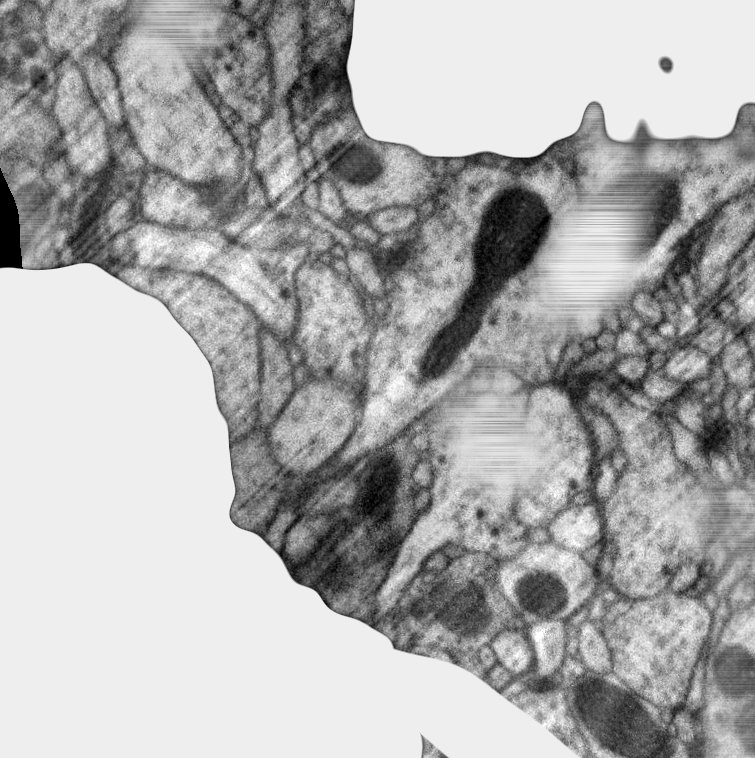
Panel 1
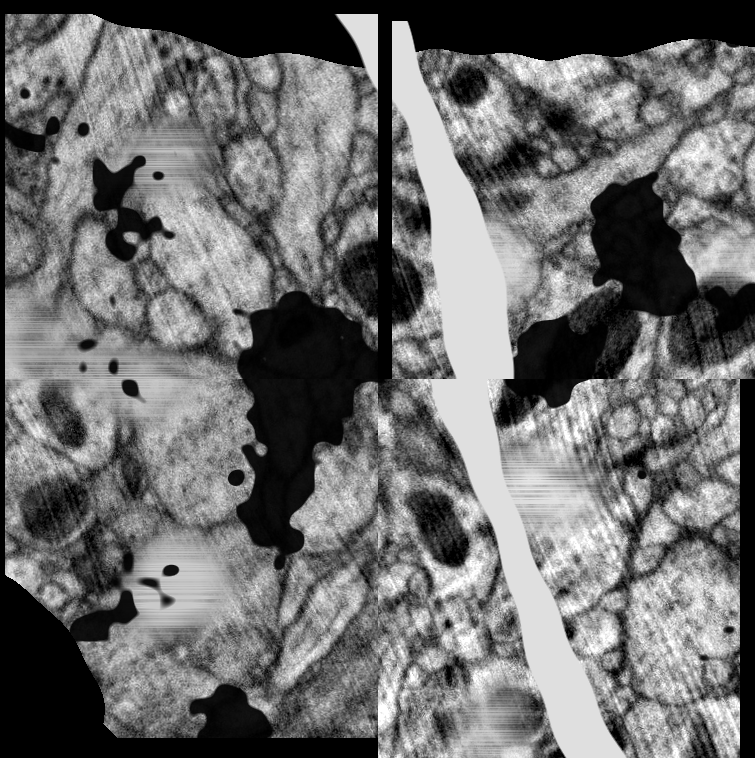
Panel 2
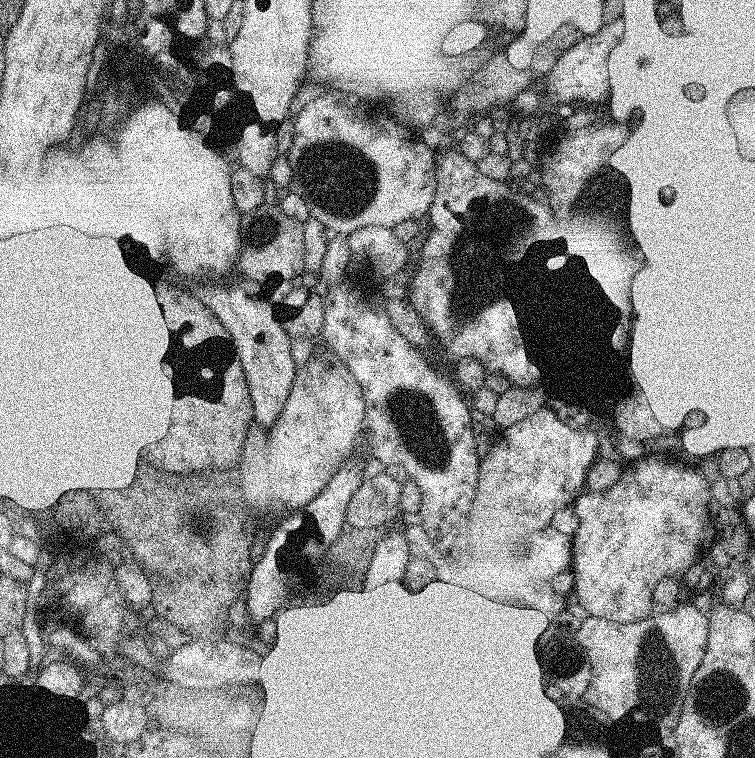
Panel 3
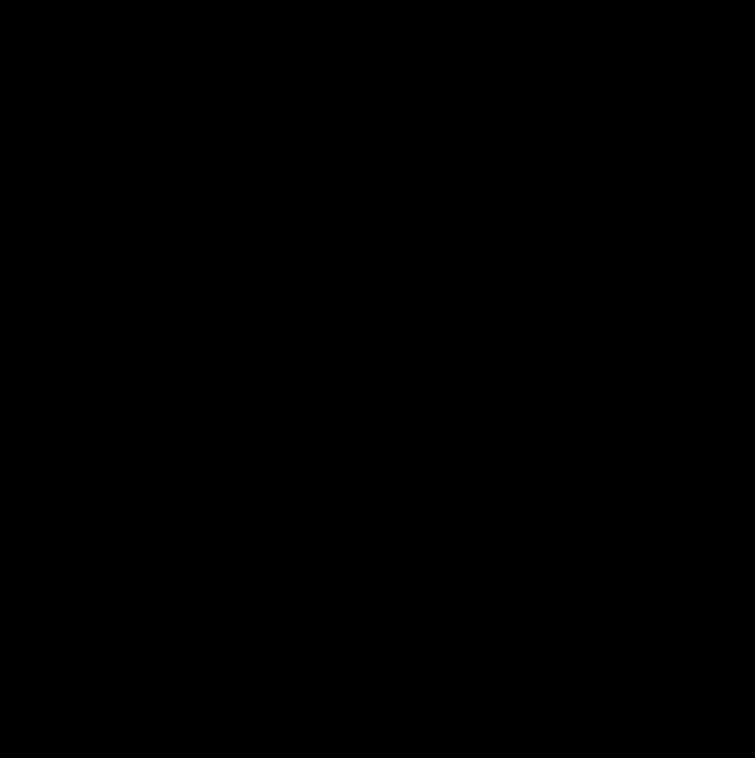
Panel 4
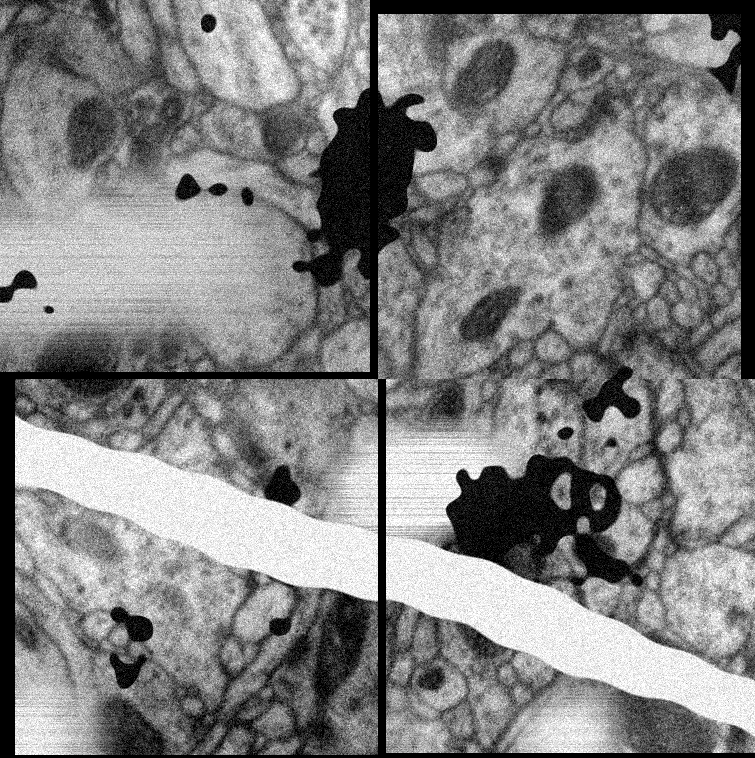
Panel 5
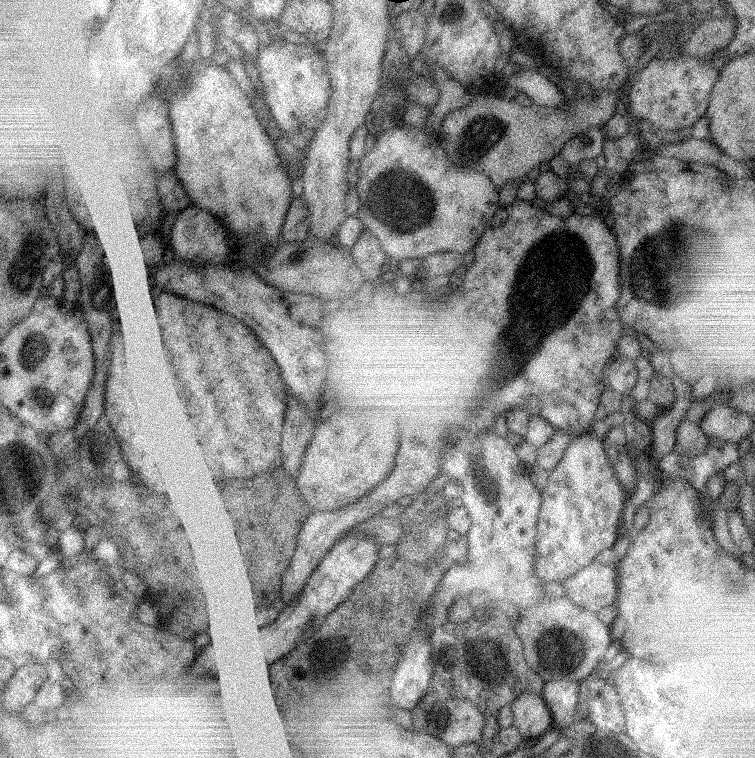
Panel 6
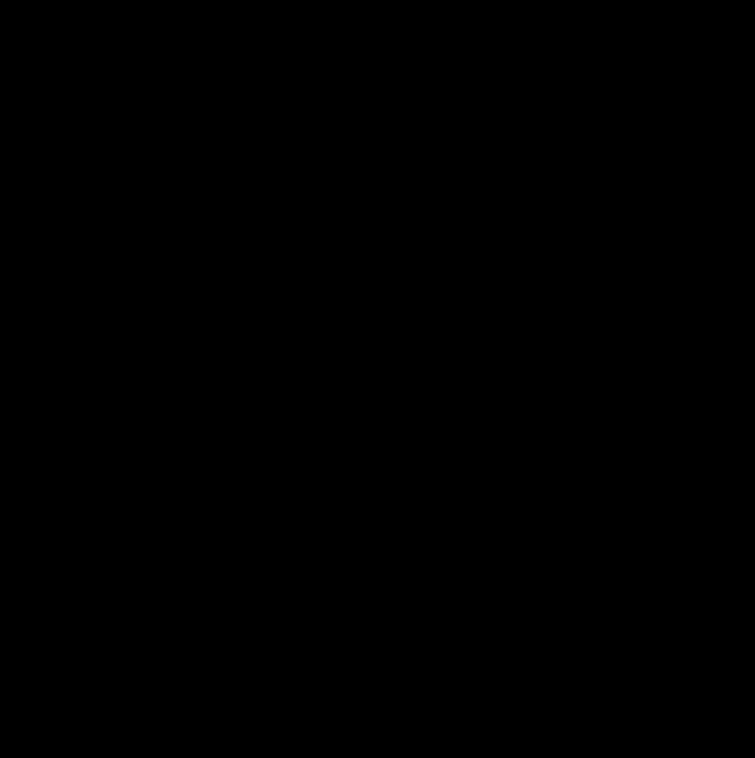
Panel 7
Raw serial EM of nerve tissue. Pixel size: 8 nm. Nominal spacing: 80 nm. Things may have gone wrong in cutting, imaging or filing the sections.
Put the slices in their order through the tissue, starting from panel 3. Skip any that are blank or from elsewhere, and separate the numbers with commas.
3, 2, 6, 1, 5

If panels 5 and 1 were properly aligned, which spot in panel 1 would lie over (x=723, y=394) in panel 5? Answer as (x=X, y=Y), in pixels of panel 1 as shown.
(x=659, y=439)

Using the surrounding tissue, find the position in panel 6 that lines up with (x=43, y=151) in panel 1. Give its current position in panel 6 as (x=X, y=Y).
(x=47, y=189)

